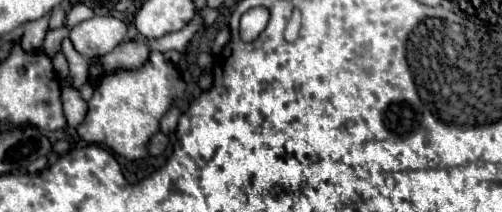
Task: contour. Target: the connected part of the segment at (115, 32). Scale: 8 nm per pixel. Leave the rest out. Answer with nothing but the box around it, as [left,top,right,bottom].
[70,16,126,56]

